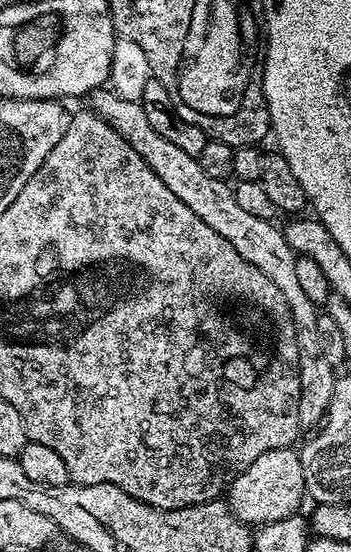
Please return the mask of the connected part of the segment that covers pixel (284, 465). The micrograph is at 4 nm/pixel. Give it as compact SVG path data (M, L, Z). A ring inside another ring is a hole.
M285 447L272 449L256 457L256 461L252 461L252 465L244 469L244 473L240 473L230 482L229 495L230 512L247 525L280 521L284 517L295 514L306 495L301 454L294 447Z

